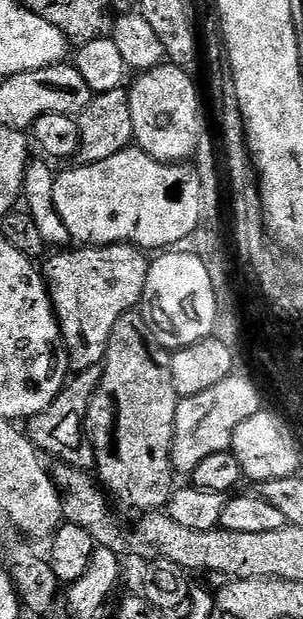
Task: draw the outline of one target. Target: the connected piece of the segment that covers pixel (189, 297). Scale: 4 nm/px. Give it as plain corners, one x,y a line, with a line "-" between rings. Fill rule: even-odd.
169,249
158,254
150,262
145,282
144,298
157,306
166,329
173,334
161,339
162,345
168,349
195,345
195,341
210,338
214,334
213,326
219,323
215,294
206,266
197,255
181,250
185,249

